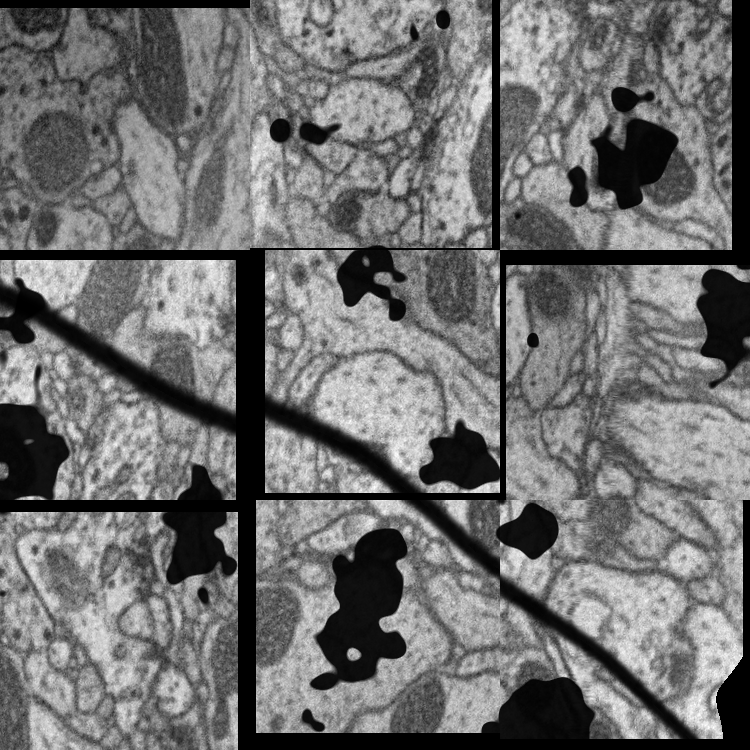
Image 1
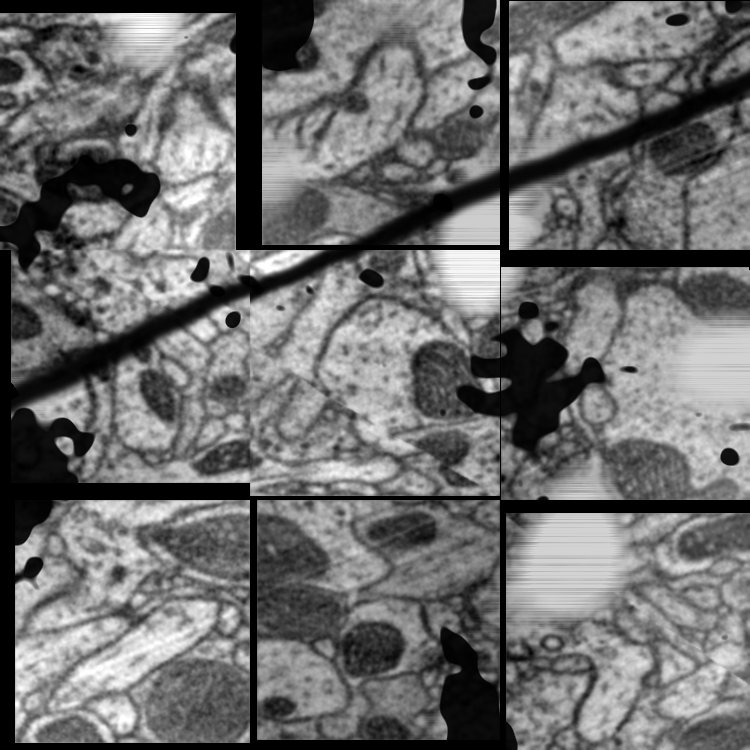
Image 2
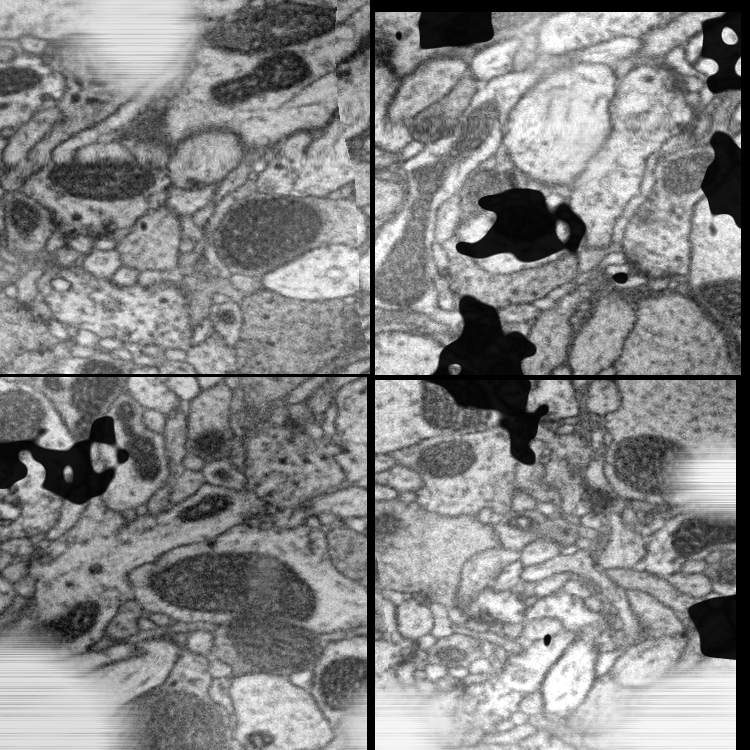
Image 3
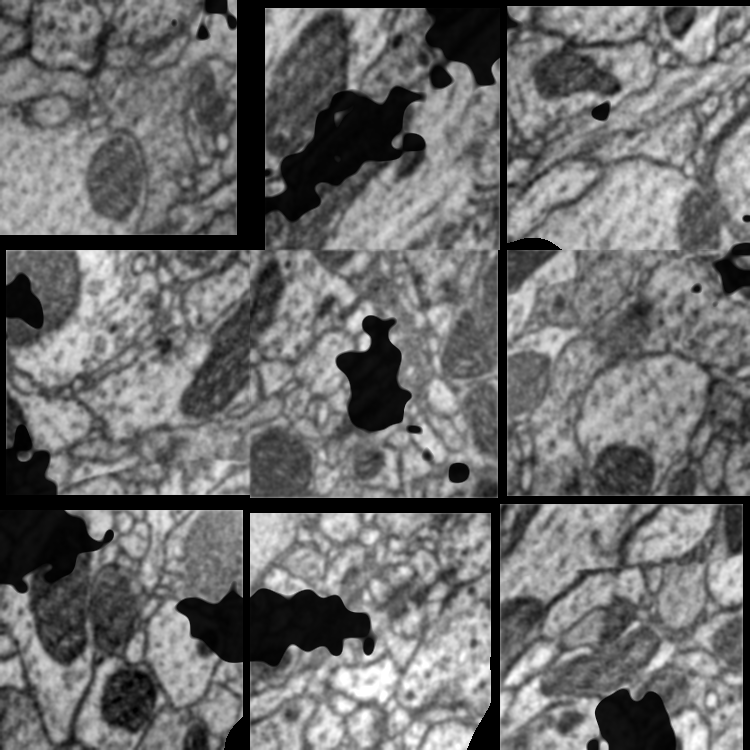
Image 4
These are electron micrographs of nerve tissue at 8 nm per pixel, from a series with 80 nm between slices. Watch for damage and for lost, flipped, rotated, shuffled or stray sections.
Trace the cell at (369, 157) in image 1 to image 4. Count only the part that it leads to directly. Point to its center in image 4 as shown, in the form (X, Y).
(442, 398)

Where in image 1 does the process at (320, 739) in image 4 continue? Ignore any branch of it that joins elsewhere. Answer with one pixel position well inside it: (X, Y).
(54, 687)

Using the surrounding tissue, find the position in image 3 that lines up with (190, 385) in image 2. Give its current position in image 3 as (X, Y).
(169, 437)

